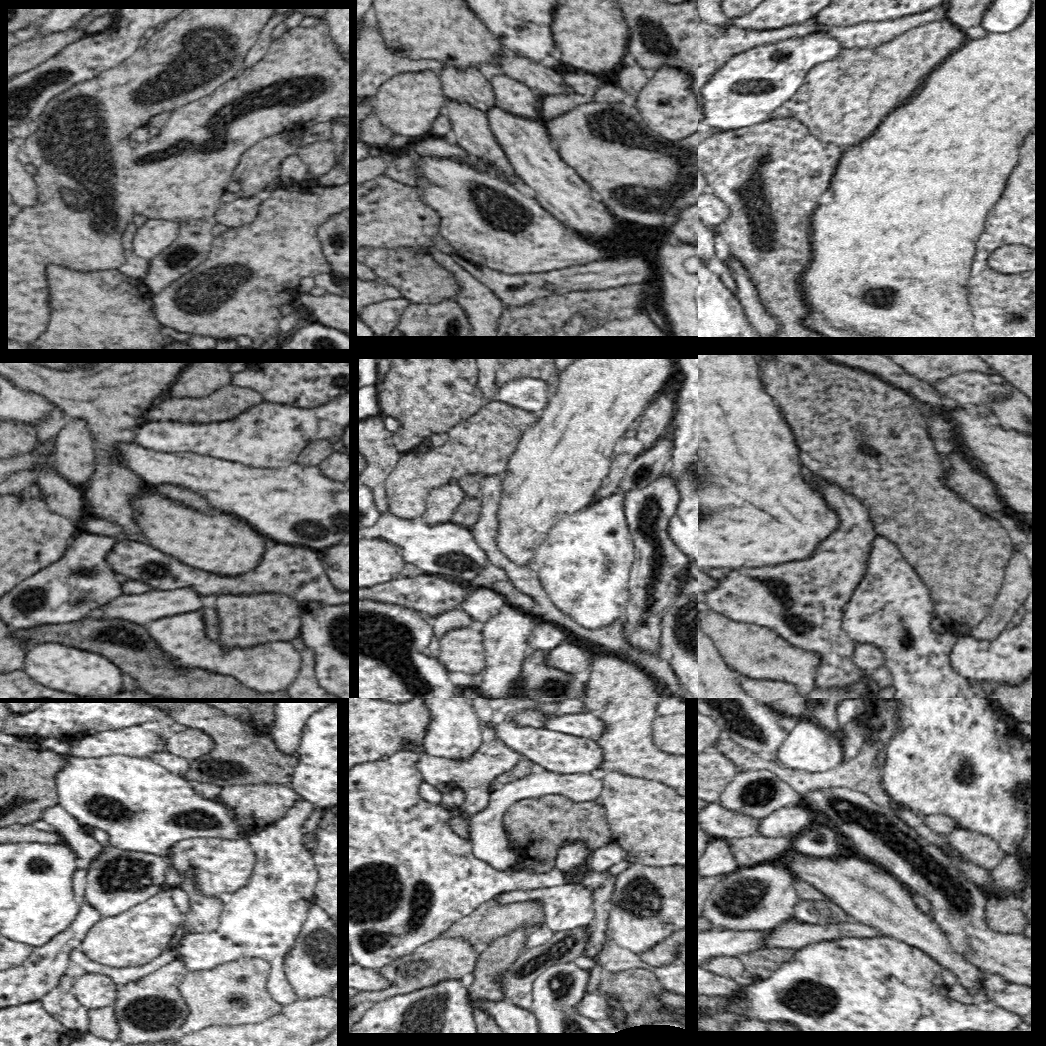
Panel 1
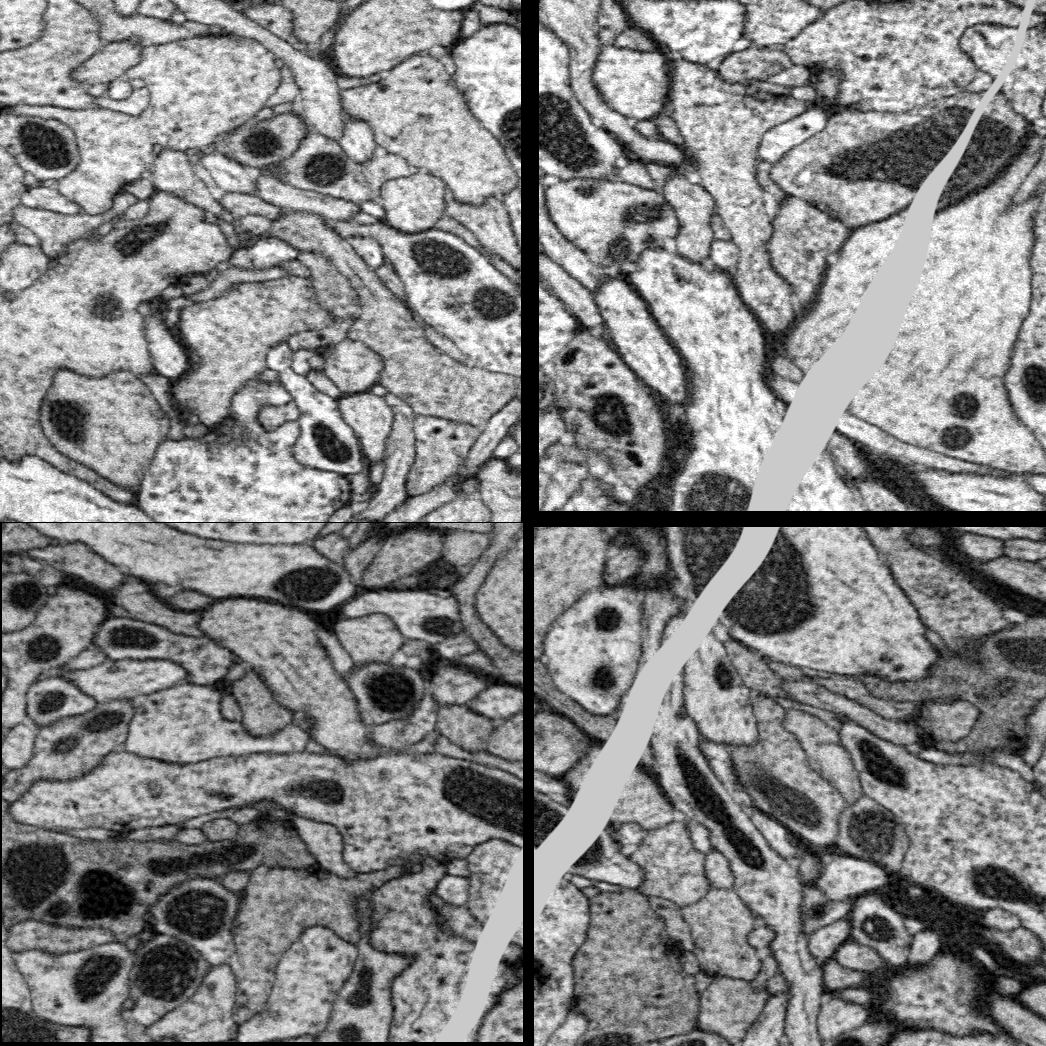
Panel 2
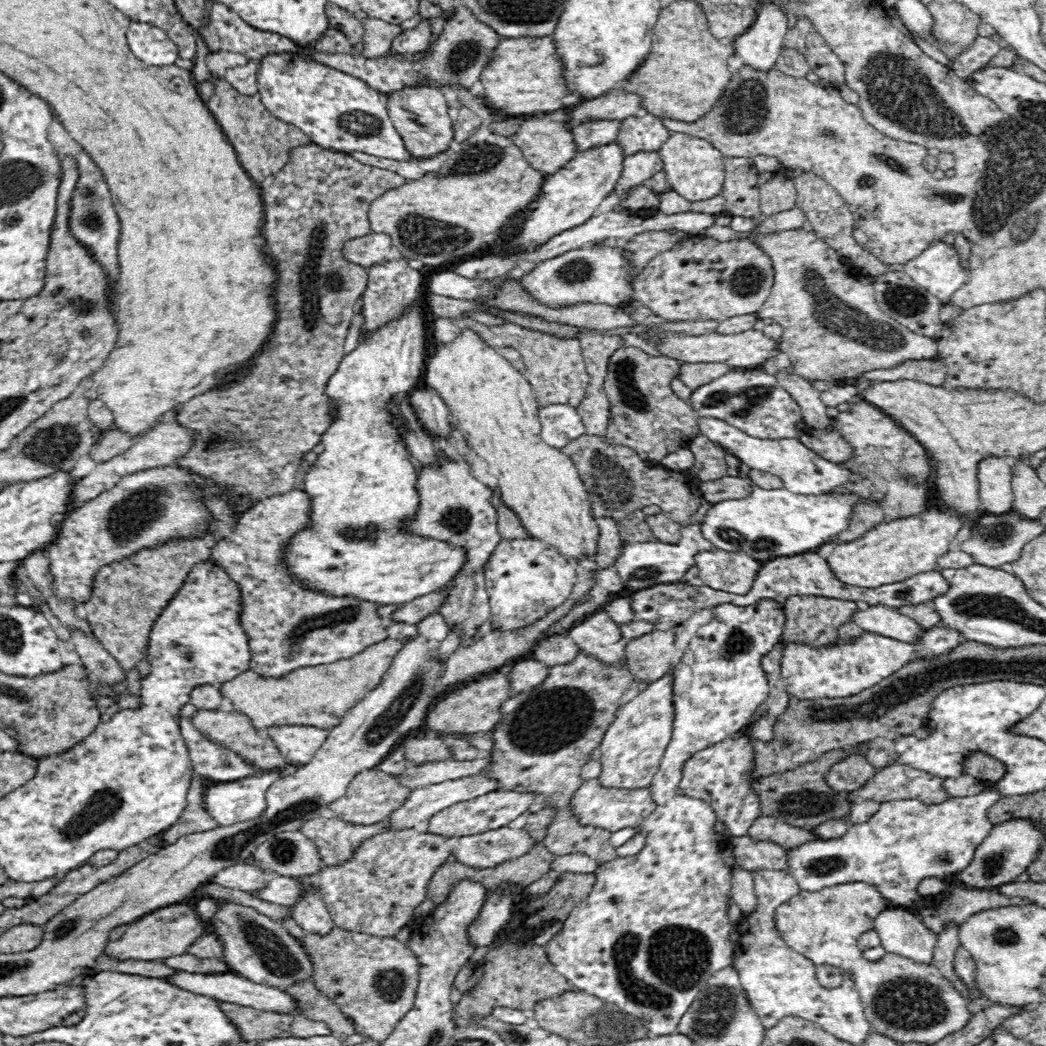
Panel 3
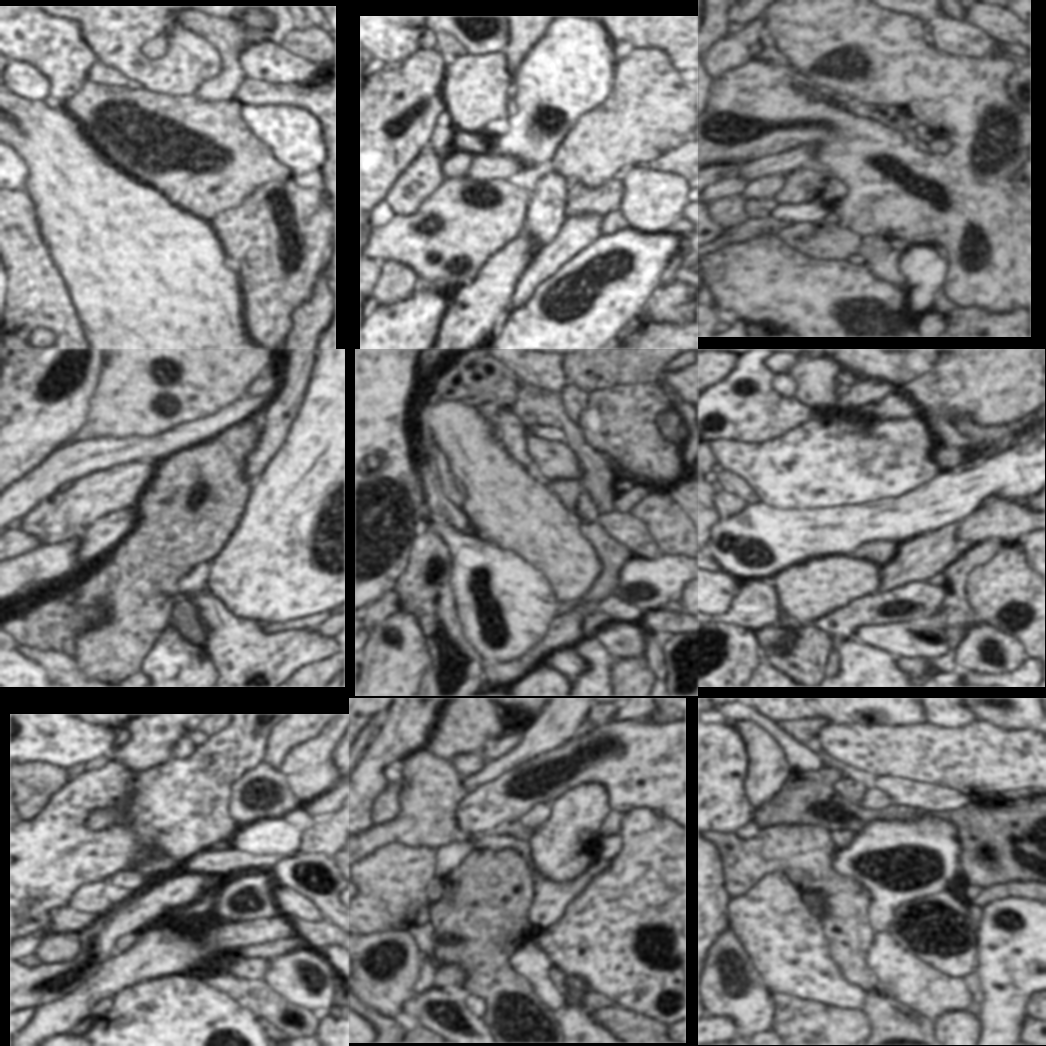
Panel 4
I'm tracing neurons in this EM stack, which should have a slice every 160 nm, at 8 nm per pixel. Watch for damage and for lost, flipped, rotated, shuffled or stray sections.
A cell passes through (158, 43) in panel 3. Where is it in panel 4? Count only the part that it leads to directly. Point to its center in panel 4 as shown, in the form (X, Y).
(22, 78)

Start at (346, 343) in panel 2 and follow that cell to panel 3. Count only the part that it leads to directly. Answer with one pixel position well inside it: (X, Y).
(834, 331)

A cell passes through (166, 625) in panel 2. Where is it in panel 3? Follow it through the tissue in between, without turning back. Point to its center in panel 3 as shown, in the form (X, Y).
(957, 428)

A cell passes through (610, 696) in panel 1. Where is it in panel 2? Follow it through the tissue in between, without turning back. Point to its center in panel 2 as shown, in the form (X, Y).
(632, 796)

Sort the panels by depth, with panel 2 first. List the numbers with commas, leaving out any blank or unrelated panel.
2, 4, 1, 3

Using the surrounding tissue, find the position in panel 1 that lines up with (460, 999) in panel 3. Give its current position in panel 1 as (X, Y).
(575, 925)

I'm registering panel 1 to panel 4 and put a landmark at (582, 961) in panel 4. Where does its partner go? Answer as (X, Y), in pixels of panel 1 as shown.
(444, 900)

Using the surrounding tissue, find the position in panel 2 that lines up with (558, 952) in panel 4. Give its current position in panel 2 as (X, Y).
(551, 1009)

